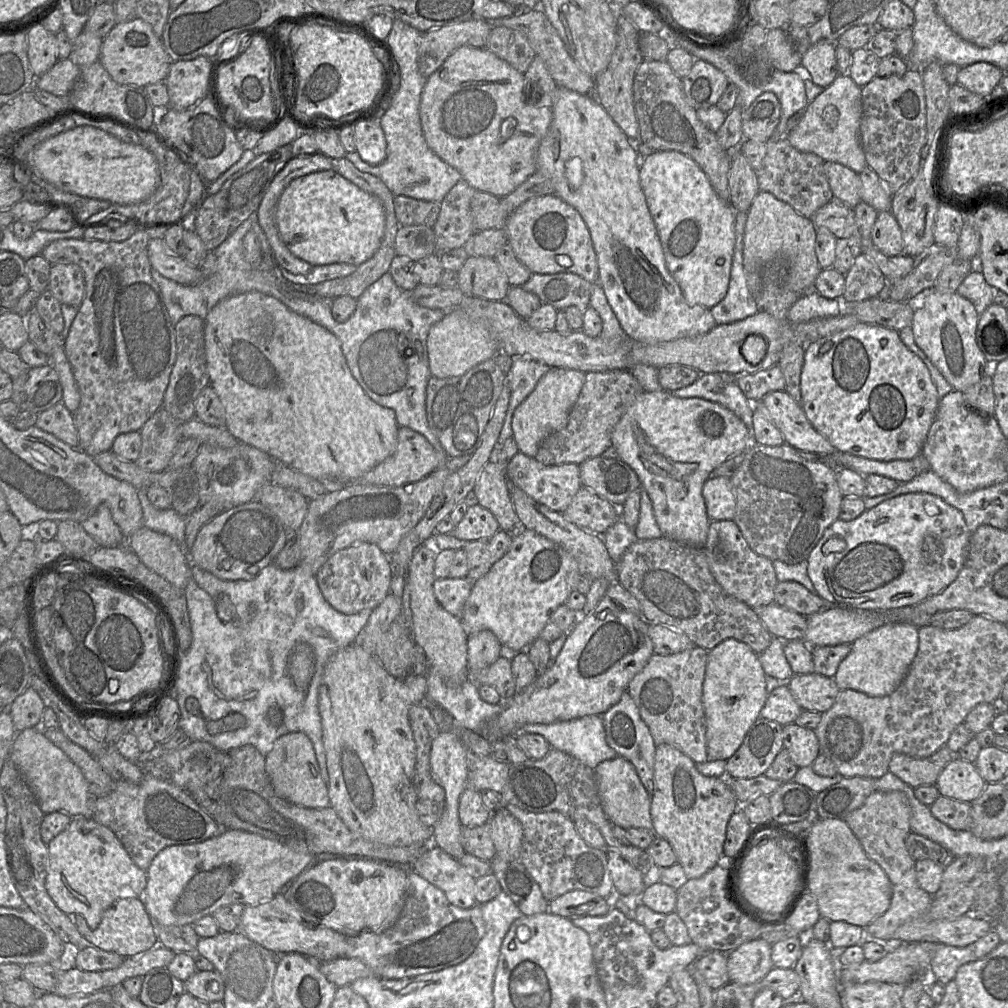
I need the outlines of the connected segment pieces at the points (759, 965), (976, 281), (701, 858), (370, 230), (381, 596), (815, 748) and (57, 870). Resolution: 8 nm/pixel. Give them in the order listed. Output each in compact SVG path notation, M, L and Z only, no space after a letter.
M758 938L729 952L727 970L729 983L754 984L762 980L773 968L772 945Z
M976 263L976 267L966 276L956 292L968 299L980 316L993 303L994 290L997 289L986 282Z
M661 744L658 745L656 747L656 752L655 752L655 763L654 763L654 791L651 795L651 808L650 808L650 814L651 814L651 820L652 820L652 824L653 824L653 832L656 836L661 837L665 840L667 840L669 842L669 844L671 845L676 857L677 857L677 863L680 864L683 869L684 872L686 874L686 876L688 877L688 879L694 879L694 878L699 878L701 876L703 876L705 873L707 873L709 870L711 870L713 867L715 867L718 863L722 862L723 860L728 860L727 862L729 862L729 859L724 859L724 854L723 854L723 846L724 846L724 842L725 842L725 838L726 838L726 829L727 829L727 825L728 822L731 818L731 816L733 815L733 813L735 811L737 811L737 809L739 809L739 802L733 792L733 790L731 789L730 785L729 785L729 780L726 778L717 778L717 777L708 777L708 776L704 776L702 775L696 768L696 763L690 759L687 755L685 755L684 753L682 753L680 750L676 749L675 747L668 745L668 744Z
M333 169L322 170L297 177L288 184L277 203L276 225L288 249L313 266L332 263L359 266L369 260L381 245L385 229L385 211L377 197L362 190Z
M367 542L356 543L337 551L316 574L318 585L327 602L346 615L375 609L390 593L393 577L388 555L378 546Z
M790 723L782 727L783 748L798 768L811 767L819 753L819 741L812 729Z
M71 816L69 825L48 844L48 874L45 887L66 914L81 914L96 929L104 912L119 898L142 896L147 872L139 868L114 832L90 816Z

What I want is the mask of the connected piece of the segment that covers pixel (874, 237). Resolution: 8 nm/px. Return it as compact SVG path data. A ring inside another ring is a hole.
M890 211L878 213L871 231L871 243L886 256L903 254L901 229Z

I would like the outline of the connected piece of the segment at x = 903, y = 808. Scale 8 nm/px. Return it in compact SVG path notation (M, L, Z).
M873 791L862 806L849 813L844 821L859 840L868 857L876 862L888 876L892 885L892 898L889 909L876 918L866 928L866 938L874 939L885 944L906 944L909 942L932 942L948 946L963 948L969 946L987 935L994 925L987 919L964 915L955 920L924 921L923 916L928 912L932 898L918 884L915 863L910 856L905 840L910 831L911 806L907 796L901 791Z

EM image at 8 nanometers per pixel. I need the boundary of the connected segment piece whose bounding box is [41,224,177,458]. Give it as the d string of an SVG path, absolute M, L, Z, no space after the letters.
M139 225L132 236L121 242L63 238L53 241L41 252L51 265L77 264L84 274L85 296L64 341L64 350L80 392L80 404L73 413L79 436L78 447L92 458L111 451L119 434L140 431L163 407L177 357L175 325L171 322L161 290L151 276L147 248L150 239L162 237L162 230L167 228Z

